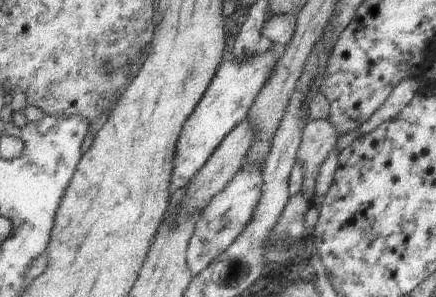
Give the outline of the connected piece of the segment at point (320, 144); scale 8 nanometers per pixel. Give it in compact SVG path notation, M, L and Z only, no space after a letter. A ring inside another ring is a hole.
M312 120L304 131L298 162L304 166L302 190L309 200L316 196L319 168L325 163L331 150L336 147L337 140L338 133L329 120Z

